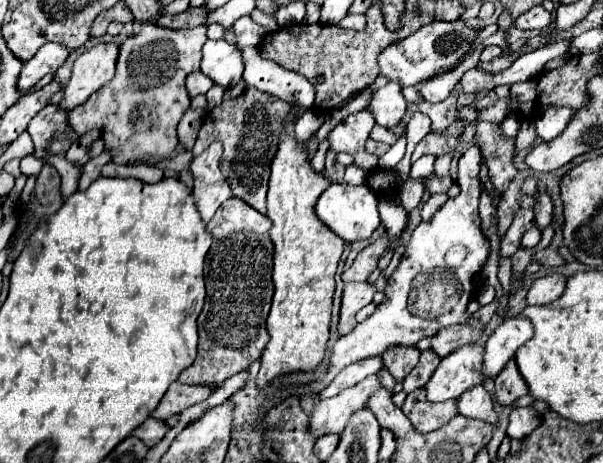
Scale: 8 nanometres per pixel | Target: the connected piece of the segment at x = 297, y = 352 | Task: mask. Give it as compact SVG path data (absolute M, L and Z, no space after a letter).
M288 123L280 151L272 159L268 183L268 217L272 221L270 237L274 243L274 299L266 321L270 341L262 351L256 377L260 389L282 375L312 373L322 363L330 337L334 273L344 251L344 241L314 215L316 199L330 185L330 179L312 171L306 153L304 147L296 145L292 123Z

